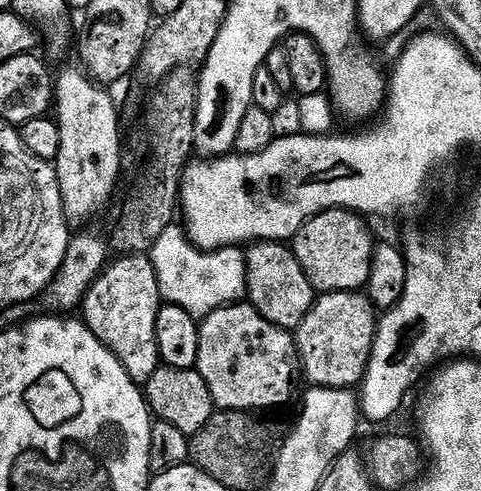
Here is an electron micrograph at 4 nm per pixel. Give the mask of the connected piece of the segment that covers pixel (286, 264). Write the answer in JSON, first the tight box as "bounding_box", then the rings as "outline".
{"bounding_box":[246,241,318,332],"outline":[[[259,241],[247,247],[246,257],[248,259],[247,301],[275,326],[280,326],[289,332],[295,331],[302,324],[302,320],[306,320],[306,316],[312,311],[312,305],[316,303],[318,297],[317,291],[312,289],[312,282],[306,276],[302,264],[298,264],[295,249],[284,242]]]}

